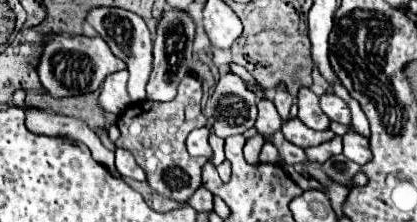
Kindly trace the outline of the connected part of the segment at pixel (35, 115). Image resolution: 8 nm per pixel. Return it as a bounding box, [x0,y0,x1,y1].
[26,109,120,177]

